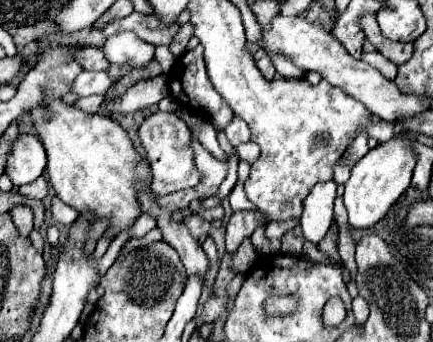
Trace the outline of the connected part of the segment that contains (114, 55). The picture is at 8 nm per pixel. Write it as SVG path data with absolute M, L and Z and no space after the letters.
M121 31L117 35L107 37L103 51L111 63L121 63L121 65L125 63L135 67L153 59L155 47L141 41L133 31Z

